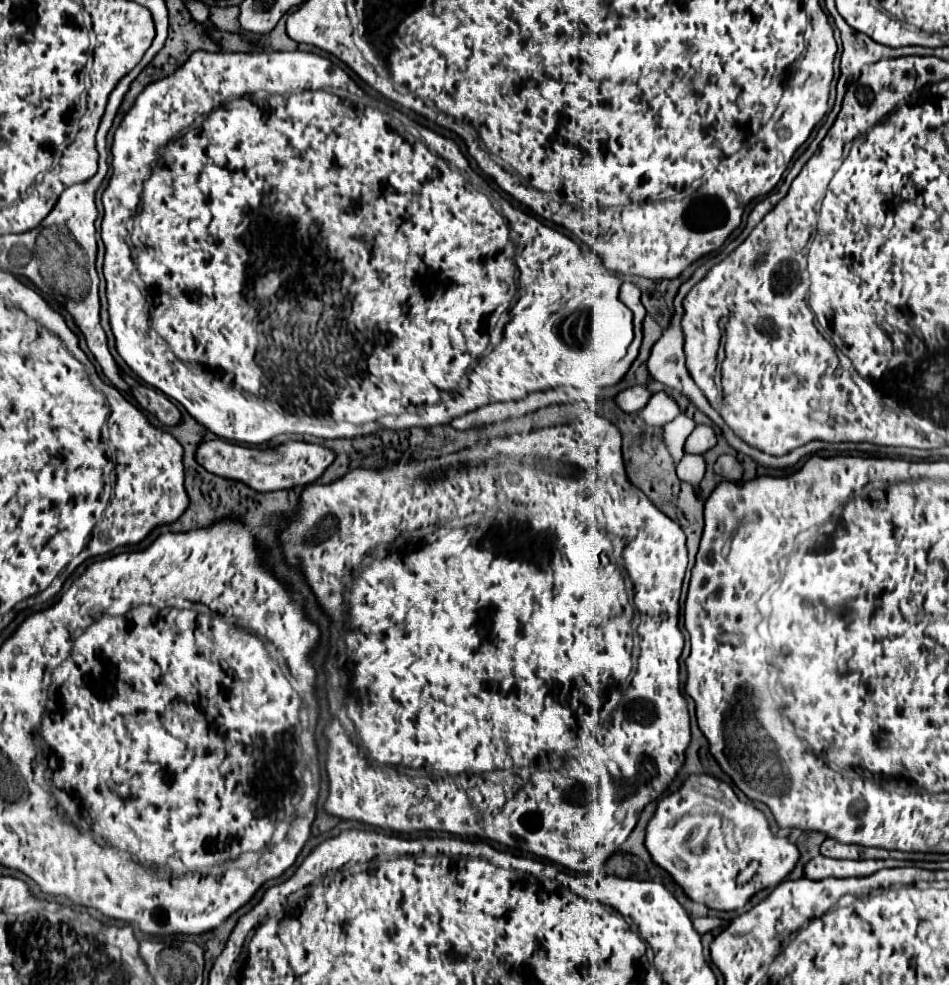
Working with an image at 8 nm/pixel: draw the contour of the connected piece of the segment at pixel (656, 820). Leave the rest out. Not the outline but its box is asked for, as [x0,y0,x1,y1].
[638,766,799,911]

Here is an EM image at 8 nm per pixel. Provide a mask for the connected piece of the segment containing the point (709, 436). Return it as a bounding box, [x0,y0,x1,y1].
[685,425,717,455]

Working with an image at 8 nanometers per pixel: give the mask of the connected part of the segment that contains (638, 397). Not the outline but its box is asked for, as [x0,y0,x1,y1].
[615,385,649,413]

